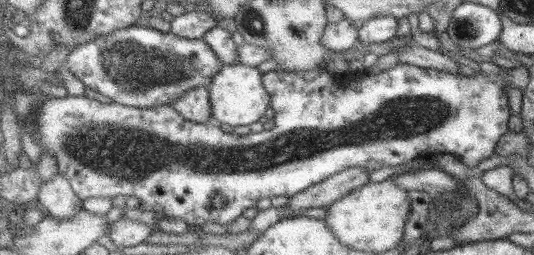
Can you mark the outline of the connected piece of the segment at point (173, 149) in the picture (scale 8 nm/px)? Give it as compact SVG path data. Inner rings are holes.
M399 63L396 64L395 66L392 66L391 68L388 68L387 70L382 70L381 72L378 72L377 74L367 74L363 75L362 78L359 80L350 80L345 77L329 77L327 73L325 72L324 65L320 66L319 68L316 68L315 70L300 70L299 72L285 72L281 70L275 70L275 71L269 71L269 72L264 72L263 76L261 77L261 82L264 85L264 89L268 91L269 95L269 106L272 108L274 115L272 117L273 124L274 126L269 129L269 130L263 130L260 132L250 132L249 134L246 134L245 136L241 135L236 135L232 133L225 133L219 129L217 126L213 126L211 124L203 124L201 122L193 122L184 116L181 116L181 113L179 110L176 108L173 108L172 104L169 105L159 105L153 108L137 108L137 107L130 107L130 106L125 106L122 104L119 104L118 102L113 102L111 104L105 104L104 102L99 102L98 100L93 100L92 98L89 98L88 96L80 95L80 96L66 96L65 98L55 98L55 97L50 97L48 99L47 97L44 97L41 99L40 105L38 109L36 110L36 119L34 120L34 126L30 128L26 122L24 122L27 126L27 130L34 129L35 134L38 134L36 138L38 138L38 146L40 146L41 150L44 150L44 152L47 152L49 154L52 154L53 156L56 157L56 166L58 167L58 173L64 174L68 179L69 182L71 183L71 186L76 190L77 196L81 198L81 200L89 200L90 198L115 198L115 196L135 196L136 198L139 199L140 206L139 209L141 211L144 210L149 210L149 211L155 211L158 212L159 214L162 214L162 216L165 217L173 217L175 219L181 219L181 221L184 221L185 224L191 225L196 229L199 229L203 224L209 223L217 223L221 225L233 223L235 219L241 216L241 214L244 214L248 208L255 207L255 202L259 200L260 198L270 198L272 196L287 196L289 198L290 196L293 196L294 194L300 193L302 190L305 190L308 186L311 186L312 184L315 184L316 182L321 182L324 178L327 178L328 176L331 176L331 174L335 174L336 172L339 172L340 170L345 170L346 168L364 168L366 172L373 172L373 170L377 170L378 168L381 168L382 166L400 166L403 165L409 161L414 162L414 160L418 158L424 158L425 156L431 156L436 153L449 153L452 155L455 155L464 165L467 165L469 168L472 166L475 166L478 162L481 162L484 158L487 158L491 156L494 153L494 146L497 140L499 140L499 137L501 134L505 134L505 132L508 131L507 129L507 118L509 118L509 107L507 104L507 97L505 96L505 93L503 93L502 86L505 83L508 83L510 87L513 87L510 82L508 82L505 77L502 75L491 75L488 73L470 73L466 72L464 74L451 74L450 72L441 72L440 70L433 70L430 68L425 68L425 67L418 67L418 66L413 66L413 65L408 65L405 63ZM217 193L217 194L222 194L226 198L226 203L221 207L217 208L216 206L212 205L211 199L212 196Z

